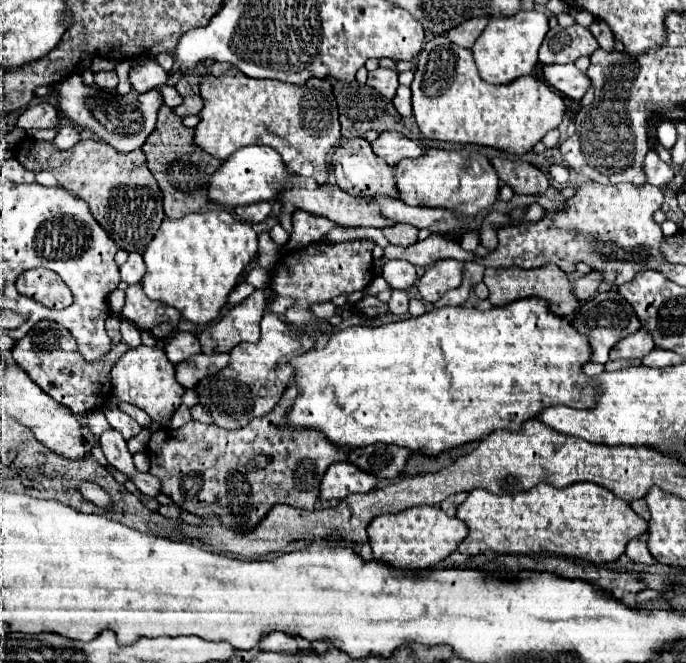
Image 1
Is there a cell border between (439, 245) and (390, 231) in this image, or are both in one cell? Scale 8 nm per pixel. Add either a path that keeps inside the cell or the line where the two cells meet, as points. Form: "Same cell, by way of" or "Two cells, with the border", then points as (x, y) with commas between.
Two cells, with the border (390, 243), (394, 244), (395, 246), (407, 247), (412, 246), (413, 244), (415, 244), (415, 242), (418, 241)

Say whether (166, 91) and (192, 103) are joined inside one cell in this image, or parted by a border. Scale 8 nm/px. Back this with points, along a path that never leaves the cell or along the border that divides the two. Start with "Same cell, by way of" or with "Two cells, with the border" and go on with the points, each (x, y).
Two cells, with the border (173, 109), (182, 104), (181, 95), (179, 94), (179, 92), (177, 92), (177, 89), (175, 87)

